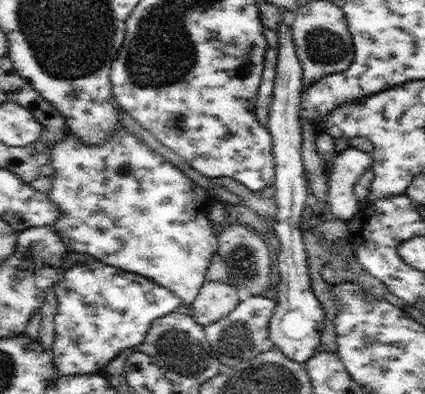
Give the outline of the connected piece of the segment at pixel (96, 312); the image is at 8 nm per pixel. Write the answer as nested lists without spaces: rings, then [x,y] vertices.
[[[93,257],[81,263],[74,262],[68,268],[53,289],[58,299],[58,307],[54,317],[55,341],[51,348],[56,371],[63,377],[100,373],[114,357],[142,344],[154,320],[175,312],[182,305],[179,296],[151,282],[147,277],[106,265]]]

